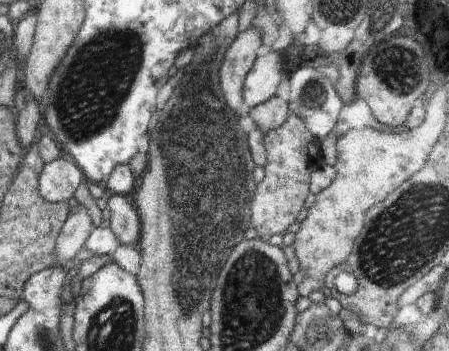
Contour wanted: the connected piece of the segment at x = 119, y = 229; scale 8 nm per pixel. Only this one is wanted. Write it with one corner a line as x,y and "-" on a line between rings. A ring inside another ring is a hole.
108,194
106,197
109,217
109,229
117,237
119,245
132,245
137,248
140,237
140,220
136,209
121,194

